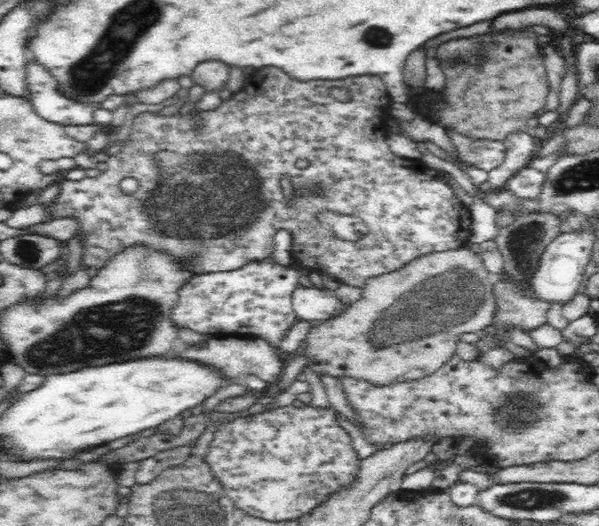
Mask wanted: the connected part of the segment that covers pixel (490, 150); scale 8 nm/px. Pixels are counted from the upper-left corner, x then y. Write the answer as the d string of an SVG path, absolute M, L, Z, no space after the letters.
M447 132L447 134L453 139L453 143L457 145L459 158L462 162L473 164L487 172L497 168L504 162L506 155L504 141L472 140L472 138L452 134L452 132Z

